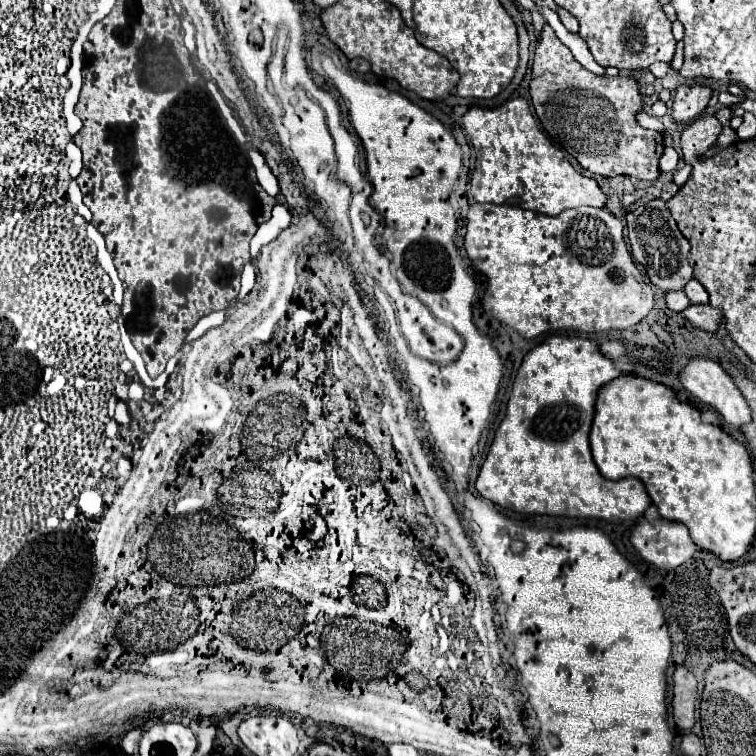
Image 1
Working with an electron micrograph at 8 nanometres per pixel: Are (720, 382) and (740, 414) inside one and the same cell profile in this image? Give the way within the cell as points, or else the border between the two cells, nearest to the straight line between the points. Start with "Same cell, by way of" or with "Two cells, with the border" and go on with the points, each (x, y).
Same cell, by way of (740, 408)

